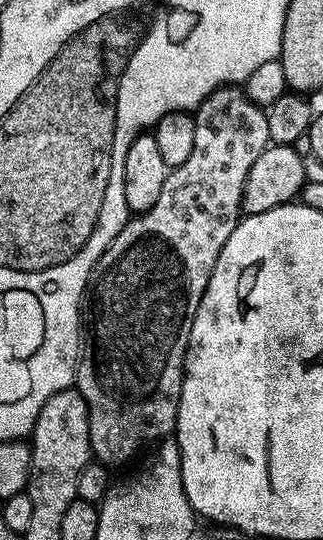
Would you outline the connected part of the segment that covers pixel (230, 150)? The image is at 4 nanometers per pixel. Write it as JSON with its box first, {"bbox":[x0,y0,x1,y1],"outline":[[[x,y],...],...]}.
{"bbox":[77,85,271,465],"outline":[[[224,85],[215,90],[194,112],[195,132],[193,133],[193,153],[189,153],[189,161],[180,167],[172,167],[167,172],[165,186],[161,188],[161,197],[157,197],[157,205],[147,211],[128,218],[126,225],[117,233],[117,237],[107,247],[107,251],[91,270],[91,277],[87,281],[86,298],[91,303],[91,335],[95,338],[95,348],[91,351],[91,367],[84,366],[81,371],[81,382],[77,389],[85,397],[89,417],[89,433],[91,434],[91,450],[94,458],[104,465],[111,463],[127,463],[139,447],[151,443],[154,439],[163,441],[175,430],[175,419],[179,416],[179,398],[183,388],[183,363],[187,359],[187,346],[193,329],[193,321],[197,313],[197,305],[209,285],[209,277],[213,273],[213,265],[217,265],[224,254],[223,246],[232,242],[233,236],[241,223],[243,209],[243,190],[249,171],[257,157],[271,143],[269,137],[269,121],[264,108],[258,107],[251,96],[239,85]]]}

